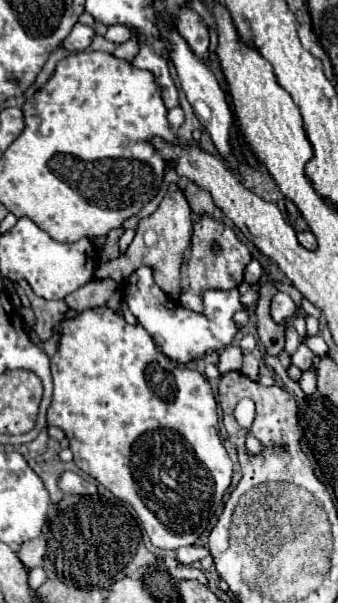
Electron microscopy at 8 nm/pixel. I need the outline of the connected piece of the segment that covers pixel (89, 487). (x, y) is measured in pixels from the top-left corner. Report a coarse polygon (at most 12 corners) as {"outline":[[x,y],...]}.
{"outline":[[75,472],[59,476],[63,494],[95,494],[95,484]]}

